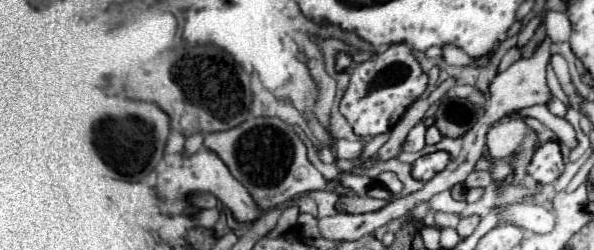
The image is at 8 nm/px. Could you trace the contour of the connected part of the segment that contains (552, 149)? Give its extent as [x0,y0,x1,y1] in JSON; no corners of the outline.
[527,142,563,183]

